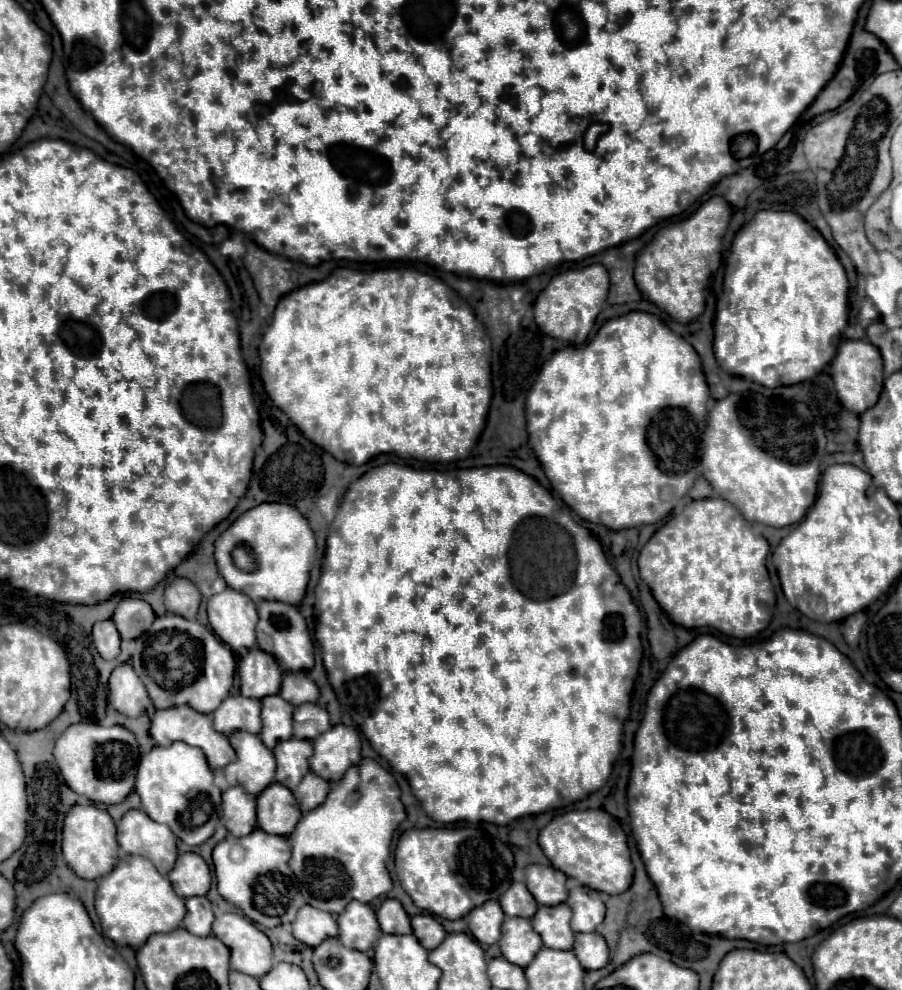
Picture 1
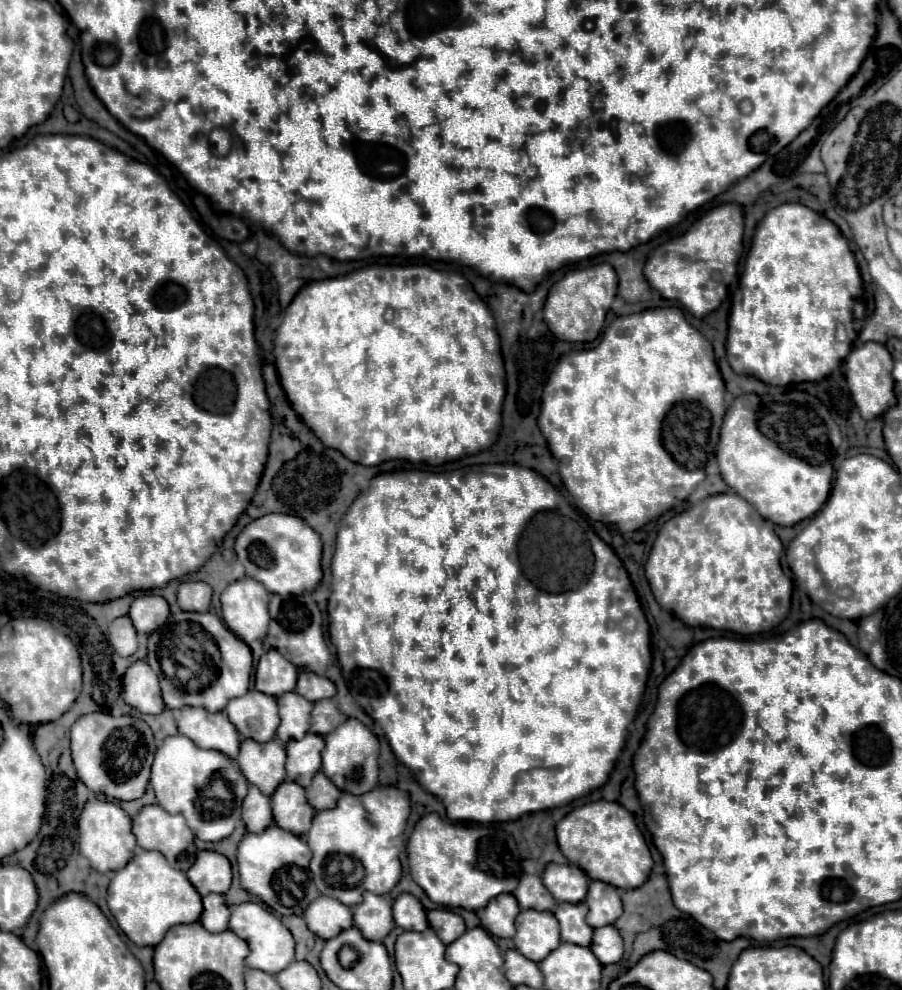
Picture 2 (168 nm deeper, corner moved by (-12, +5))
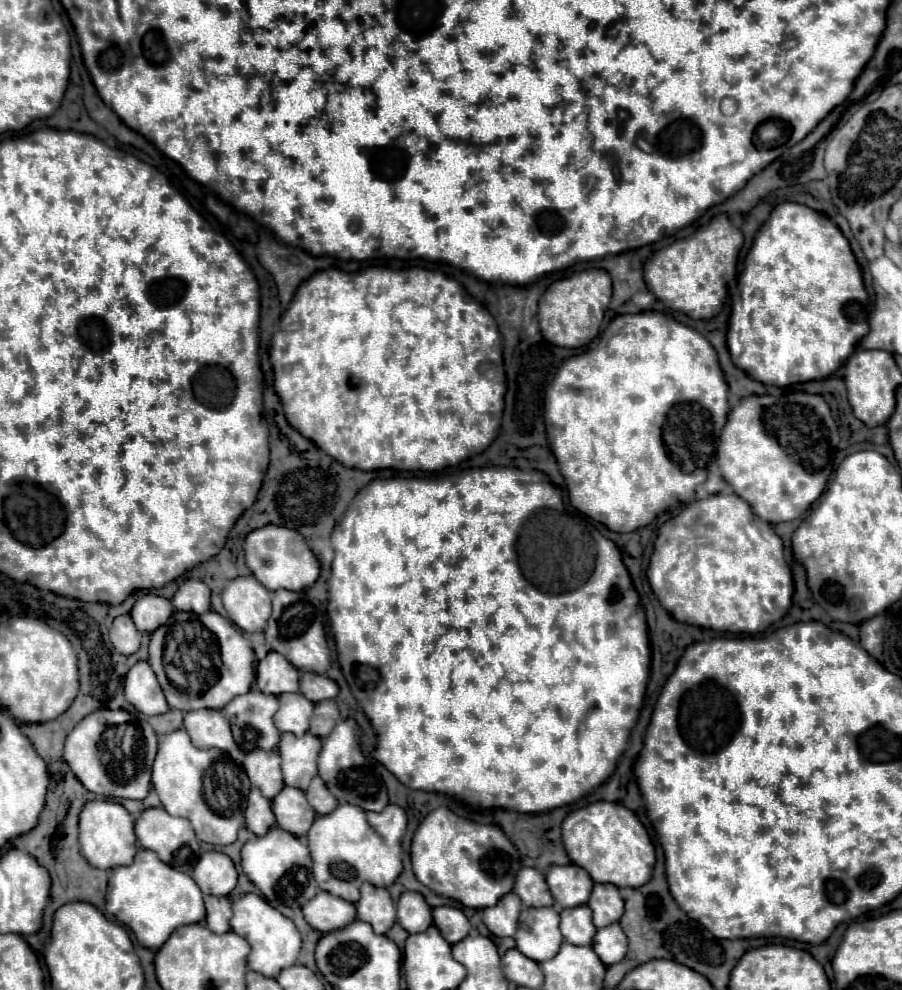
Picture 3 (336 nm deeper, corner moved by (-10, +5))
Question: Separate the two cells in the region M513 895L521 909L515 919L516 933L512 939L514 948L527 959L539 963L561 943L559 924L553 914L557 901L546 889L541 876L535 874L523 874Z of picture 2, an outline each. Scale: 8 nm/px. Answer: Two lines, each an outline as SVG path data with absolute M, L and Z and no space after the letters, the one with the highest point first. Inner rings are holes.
M523 874L513 895L521 910L535 909L553 912L557 906L557 901L546 889L541 876L535 874Z
M521 910L515 919L515 926L514 948L535 963L543 961L560 946L559 924L551 911Z

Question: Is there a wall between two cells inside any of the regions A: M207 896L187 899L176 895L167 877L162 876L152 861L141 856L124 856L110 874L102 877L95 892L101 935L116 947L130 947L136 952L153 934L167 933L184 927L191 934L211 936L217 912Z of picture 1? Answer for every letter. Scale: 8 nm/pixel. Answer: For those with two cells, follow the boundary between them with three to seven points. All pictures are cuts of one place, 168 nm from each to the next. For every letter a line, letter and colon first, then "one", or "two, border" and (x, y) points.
A: two, border (185, 899), (185, 913), (180, 922), (181, 926)

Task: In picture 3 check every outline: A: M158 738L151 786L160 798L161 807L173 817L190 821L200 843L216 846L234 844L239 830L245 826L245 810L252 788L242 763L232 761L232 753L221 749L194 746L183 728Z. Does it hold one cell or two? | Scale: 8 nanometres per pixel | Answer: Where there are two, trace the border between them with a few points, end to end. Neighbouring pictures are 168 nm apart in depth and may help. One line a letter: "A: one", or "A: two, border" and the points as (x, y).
A: one

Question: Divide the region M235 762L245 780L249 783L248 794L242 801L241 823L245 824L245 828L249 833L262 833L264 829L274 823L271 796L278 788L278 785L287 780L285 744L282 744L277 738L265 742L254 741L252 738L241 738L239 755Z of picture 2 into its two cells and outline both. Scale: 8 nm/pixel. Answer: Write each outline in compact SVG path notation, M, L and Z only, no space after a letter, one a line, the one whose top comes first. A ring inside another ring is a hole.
M241 738L237 767L249 784L256 785L264 795L272 796L278 785L287 780L285 744L277 738L259 742Z
M249 784L248 794L241 806L241 823L249 833L262 833L273 824L271 796L264 795L256 785Z

